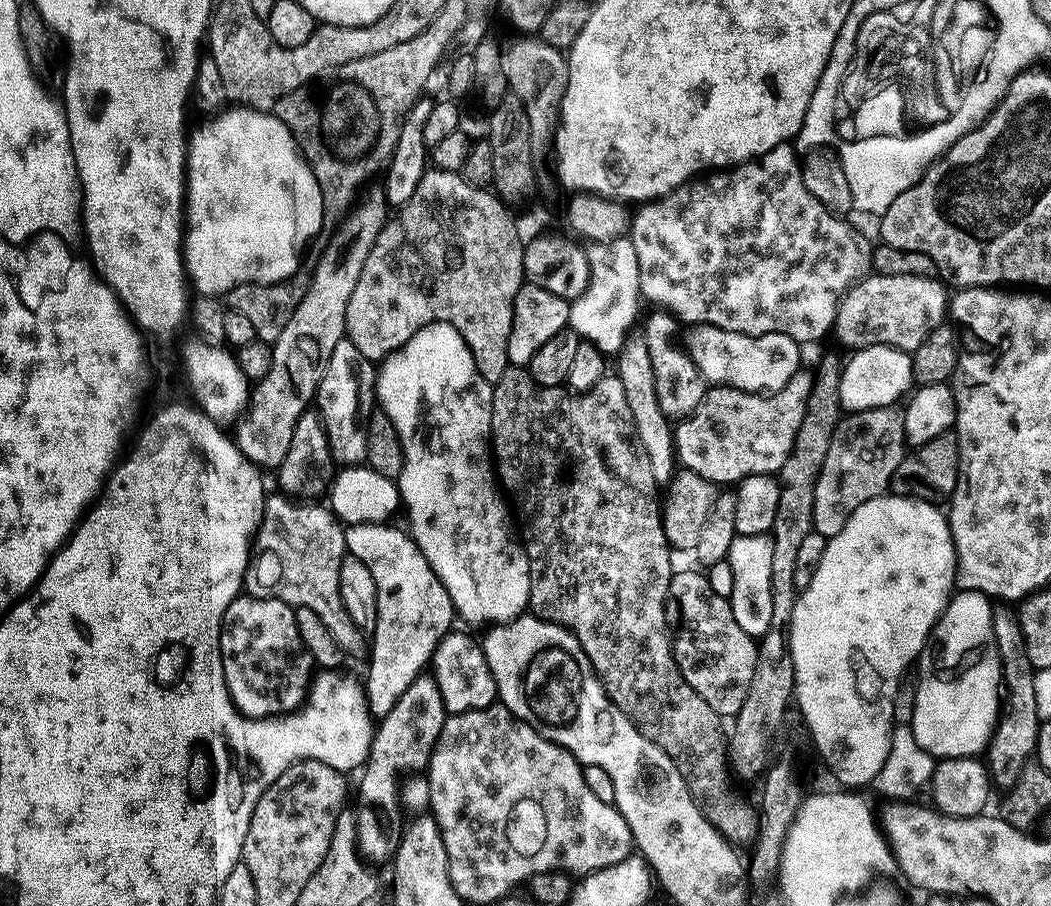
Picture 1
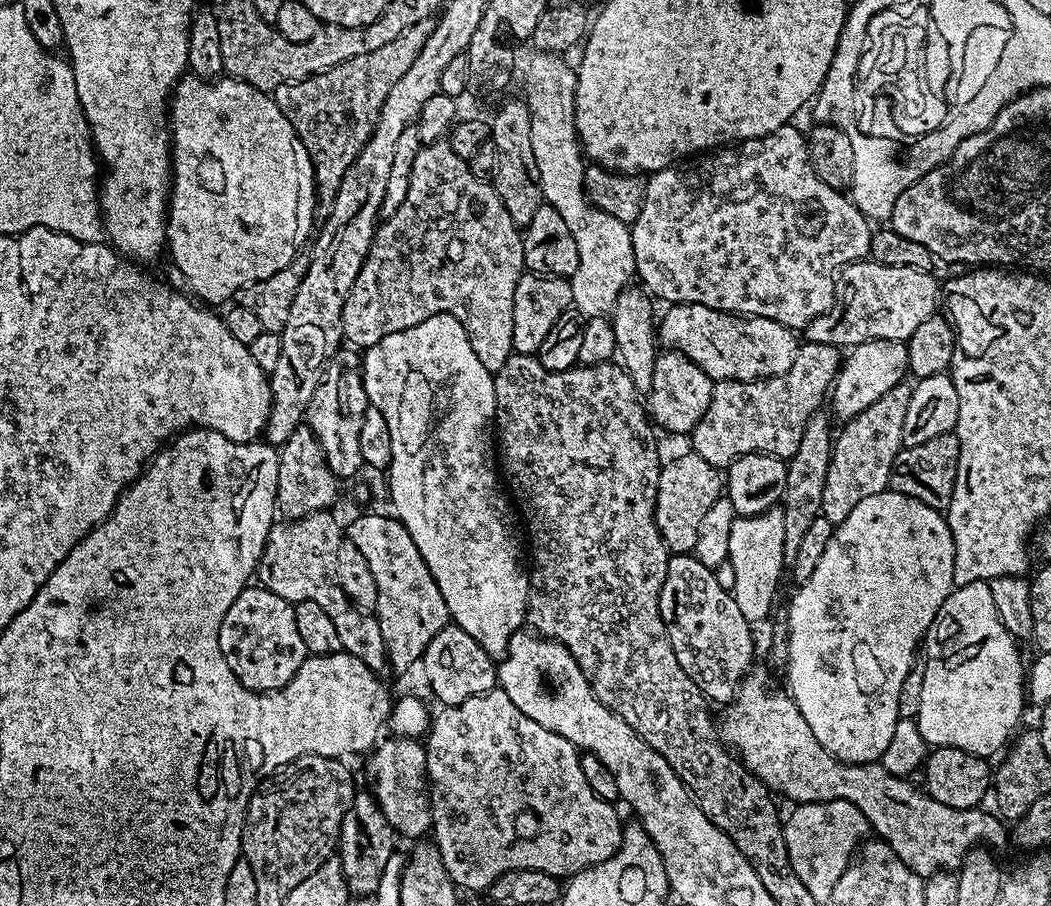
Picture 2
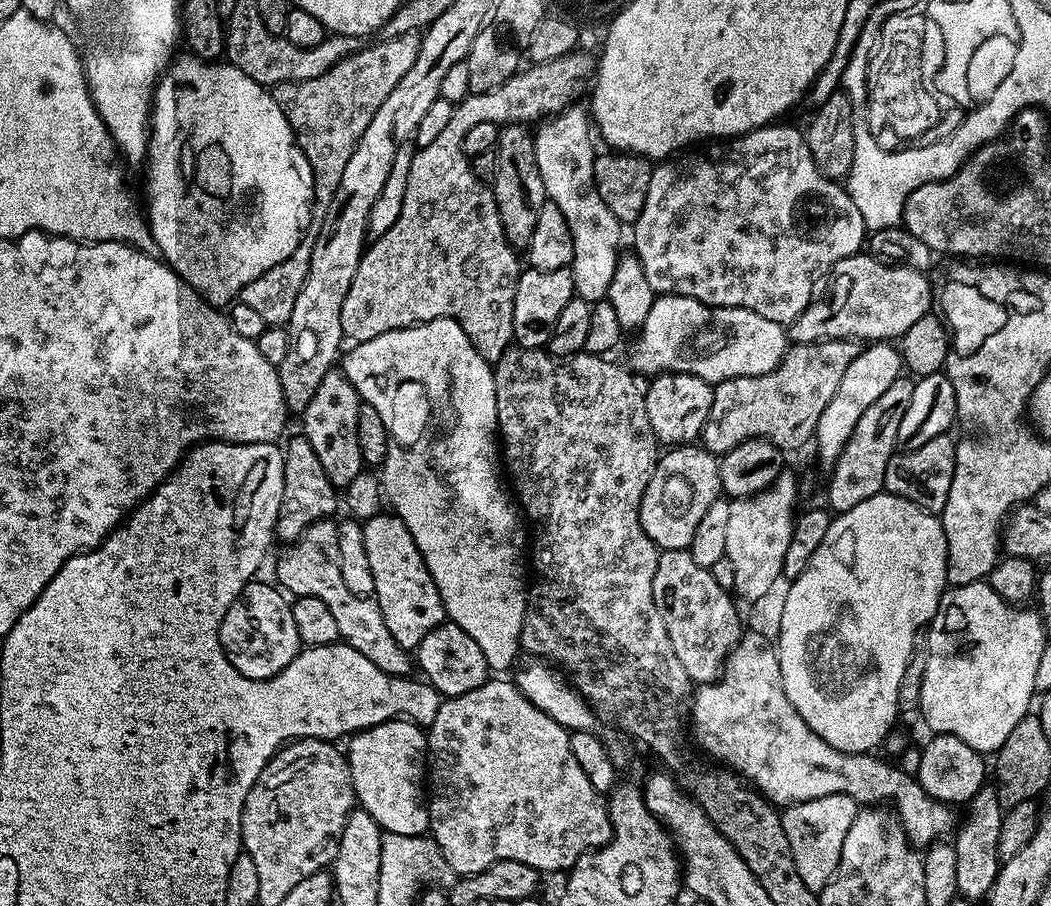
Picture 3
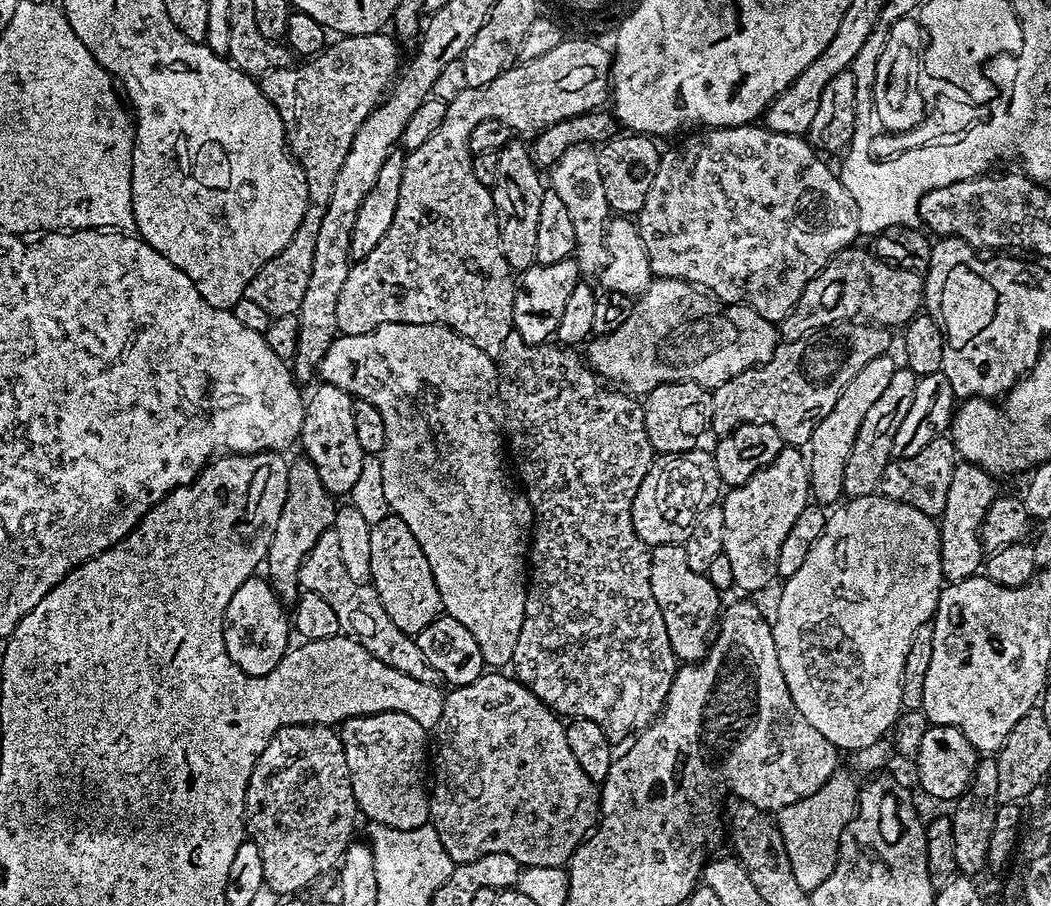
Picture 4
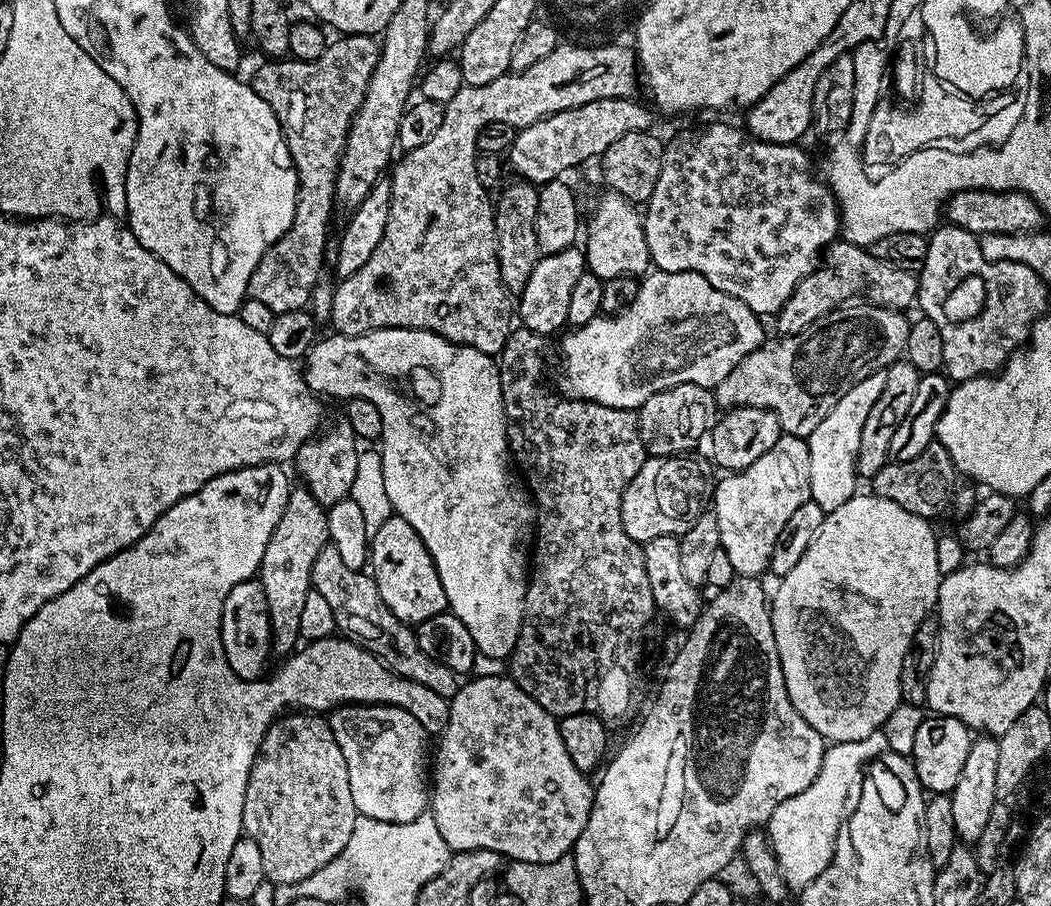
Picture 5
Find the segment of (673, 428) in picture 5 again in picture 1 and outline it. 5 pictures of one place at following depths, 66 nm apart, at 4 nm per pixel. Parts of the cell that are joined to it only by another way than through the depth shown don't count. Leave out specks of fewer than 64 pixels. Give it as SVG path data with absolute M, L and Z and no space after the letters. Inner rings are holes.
M667 310L653 312L656 313L642 325L642 331L648 337L650 362L654 366L654 390L658 394L658 406L662 406L662 414L668 417L669 421L679 422L690 415L702 402L706 381L696 368L696 363L691 356L678 343L677 317Z

